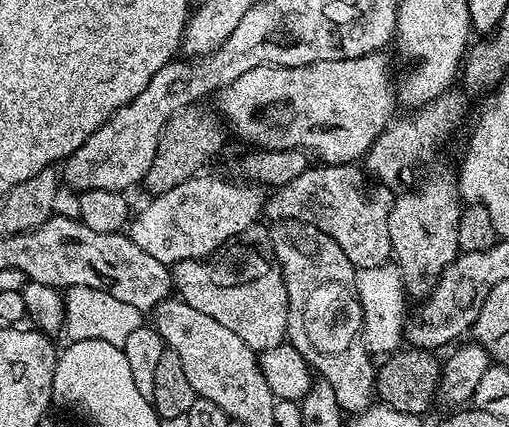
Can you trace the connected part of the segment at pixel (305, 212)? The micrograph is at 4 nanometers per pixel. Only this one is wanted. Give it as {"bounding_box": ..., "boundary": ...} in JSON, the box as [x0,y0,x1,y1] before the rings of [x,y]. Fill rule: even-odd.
{"bounding_box":[263,163,393,270],"boundary":[[[319,163],[316,166],[316,169],[315,166],[308,167],[301,175],[297,175],[297,179],[293,179],[293,183],[278,186],[268,196],[267,203],[263,207],[263,217],[304,221],[321,231],[325,231],[325,235],[329,235],[329,239],[333,239],[333,243],[337,243],[337,247],[341,247],[341,251],[345,251],[345,259],[349,259],[349,263],[354,265],[356,270],[372,269],[388,264],[391,257],[389,211],[393,200],[392,190],[387,187],[374,187],[375,189],[371,189],[367,193],[366,187],[363,186],[364,170],[355,163],[349,165]]]}

